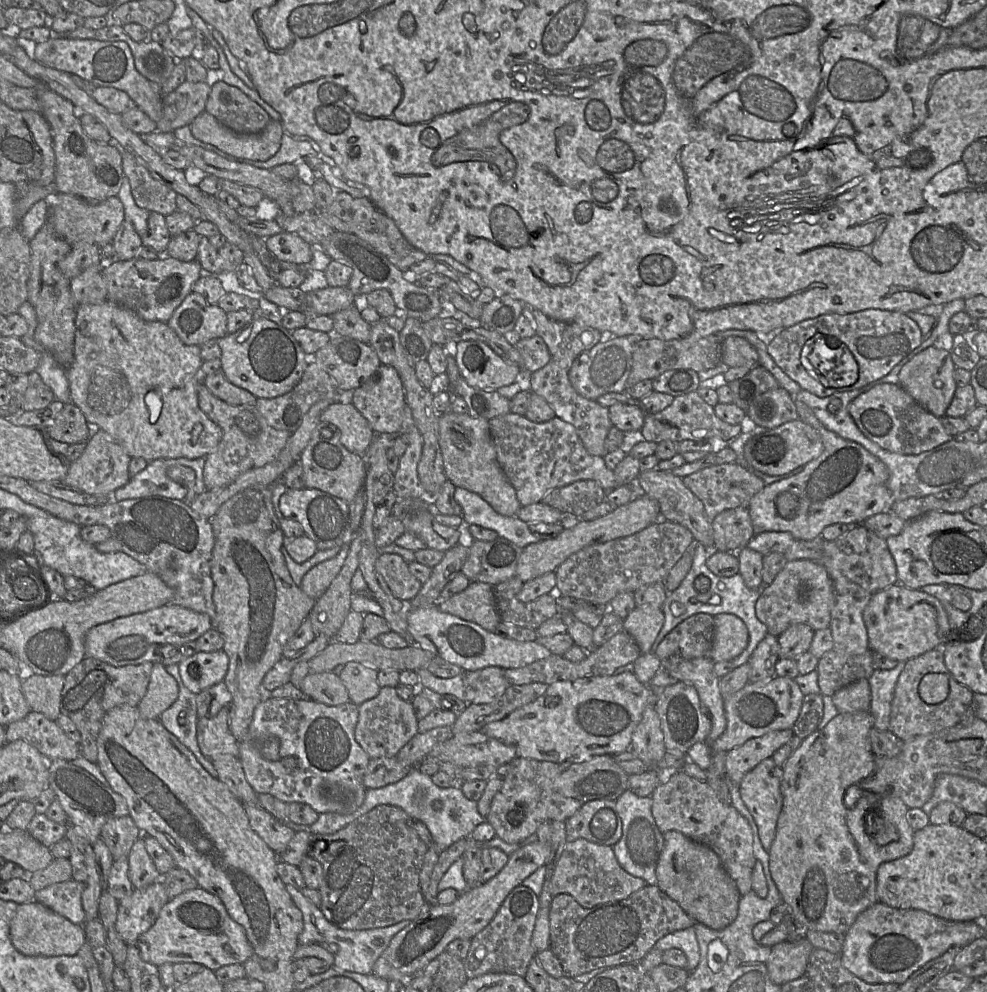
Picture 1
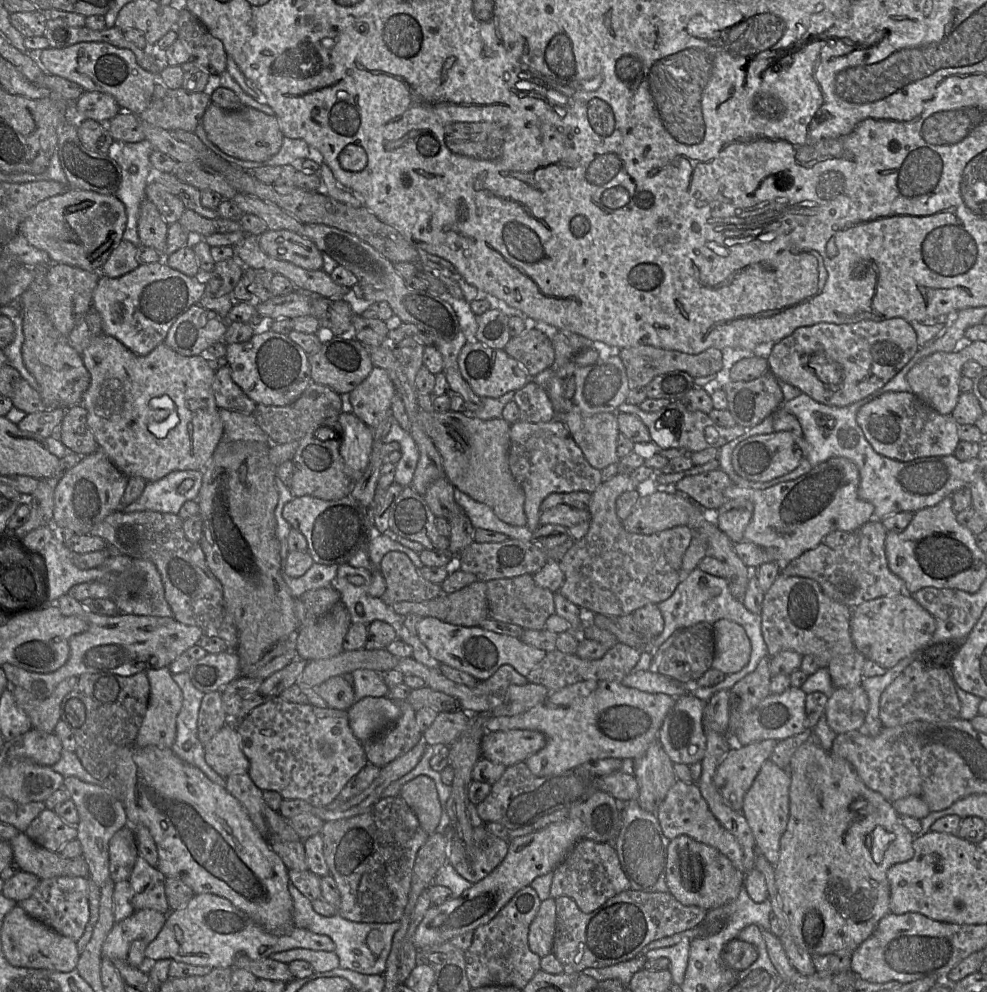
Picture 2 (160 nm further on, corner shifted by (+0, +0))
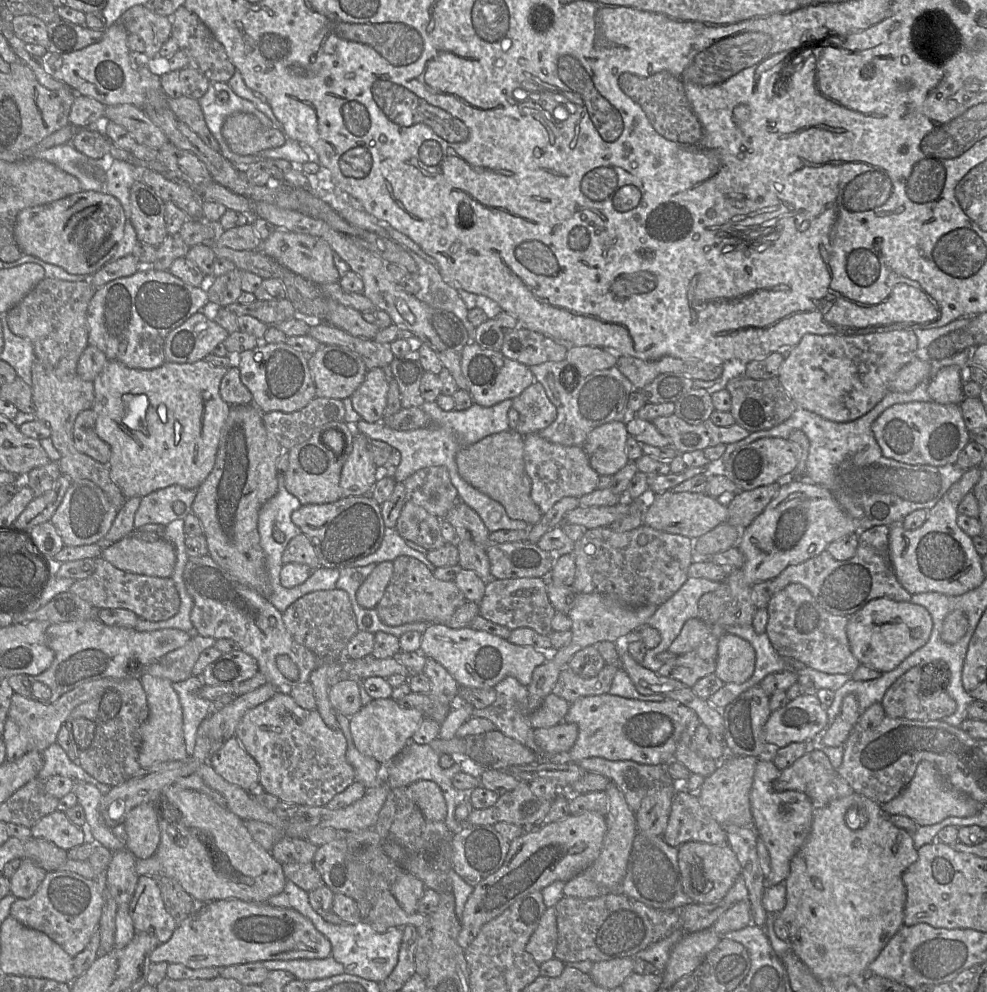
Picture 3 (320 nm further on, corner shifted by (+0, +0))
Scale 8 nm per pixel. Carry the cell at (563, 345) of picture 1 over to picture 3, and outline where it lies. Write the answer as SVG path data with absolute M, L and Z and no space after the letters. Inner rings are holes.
M610 422L593 429L582 444L591 468L600 476L613 476L629 459L626 441L629 433L622 422Z

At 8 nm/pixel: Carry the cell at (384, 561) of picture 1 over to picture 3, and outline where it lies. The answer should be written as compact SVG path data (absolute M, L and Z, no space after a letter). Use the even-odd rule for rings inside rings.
M399 556L393 561L393 574L383 597L375 607L380 620L392 627L407 623L447 623L468 600L454 581L441 581L419 560Z

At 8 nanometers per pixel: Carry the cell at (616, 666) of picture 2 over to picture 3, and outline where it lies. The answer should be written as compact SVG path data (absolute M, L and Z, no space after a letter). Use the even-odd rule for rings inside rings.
M606 664L596 676L582 678L569 667L565 667L560 672L552 693L570 704L582 697L609 693L618 670L618 666Z

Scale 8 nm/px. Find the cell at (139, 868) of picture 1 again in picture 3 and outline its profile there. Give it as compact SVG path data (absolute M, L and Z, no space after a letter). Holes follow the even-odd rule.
M139 876L129 914L135 931L154 934L159 944L167 942L177 926L165 907L158 878L153 876Z

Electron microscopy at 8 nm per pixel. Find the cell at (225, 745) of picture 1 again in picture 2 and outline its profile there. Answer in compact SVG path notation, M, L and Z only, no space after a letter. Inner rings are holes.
M230 720L204 745L204 750L207 764L224 778L249 770L250 763L242 751L240 735Z

